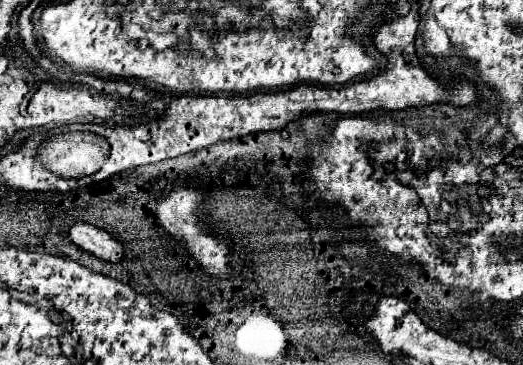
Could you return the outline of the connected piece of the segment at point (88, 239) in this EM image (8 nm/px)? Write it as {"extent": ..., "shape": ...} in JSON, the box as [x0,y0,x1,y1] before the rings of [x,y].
{"extent":[69,224,123,264],"shape":[[[75,224],[69,230],[69,236],[73,244],[91,252],[99,260],[105,260],[111,264],[117,264],[123,260],[123,246],[101,228],[95,228],[91,224]]]}

